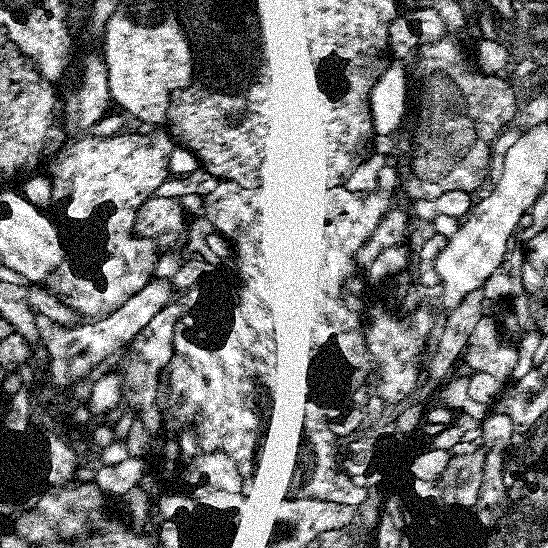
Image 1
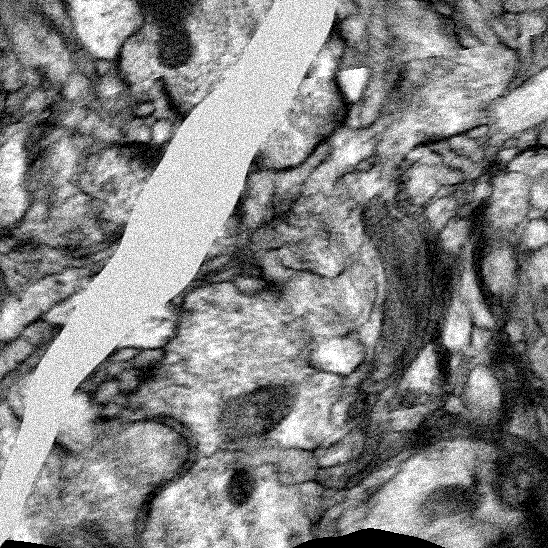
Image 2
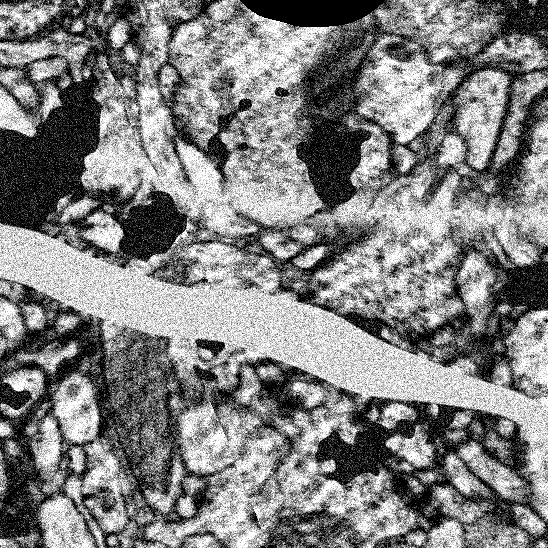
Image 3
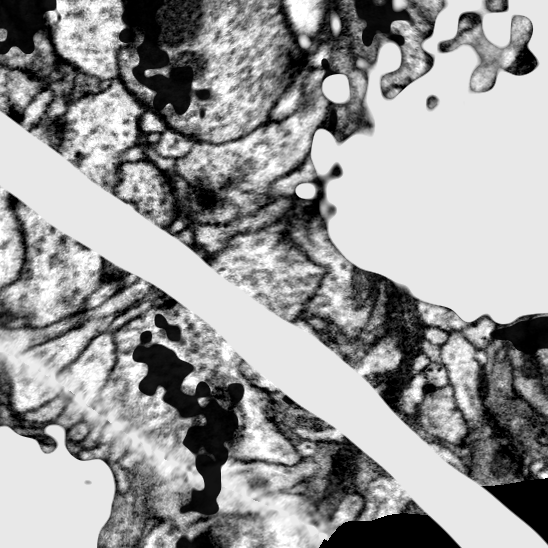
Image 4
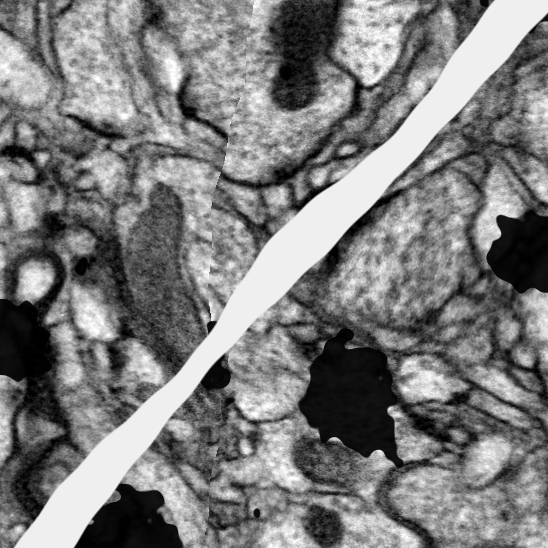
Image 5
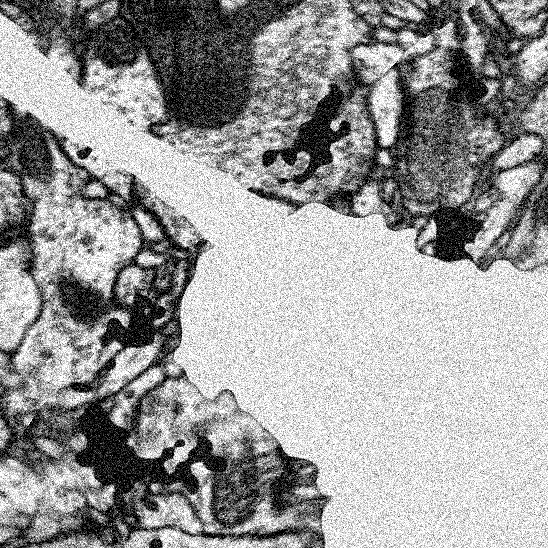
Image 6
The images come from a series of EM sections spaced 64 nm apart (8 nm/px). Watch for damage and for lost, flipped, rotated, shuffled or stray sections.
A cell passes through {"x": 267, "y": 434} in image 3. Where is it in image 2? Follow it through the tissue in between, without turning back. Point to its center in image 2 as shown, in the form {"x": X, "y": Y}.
{"x": 344, "y": 355}

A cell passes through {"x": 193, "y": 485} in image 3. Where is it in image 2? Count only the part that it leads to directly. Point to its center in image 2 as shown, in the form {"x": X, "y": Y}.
{"x": 360, "y": 375}

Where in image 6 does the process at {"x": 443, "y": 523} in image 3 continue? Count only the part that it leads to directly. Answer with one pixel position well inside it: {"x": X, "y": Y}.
{"x": 15, "y": 478}

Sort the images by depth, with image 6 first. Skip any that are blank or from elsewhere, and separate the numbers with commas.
6, 1, 4, 2, 5, 3

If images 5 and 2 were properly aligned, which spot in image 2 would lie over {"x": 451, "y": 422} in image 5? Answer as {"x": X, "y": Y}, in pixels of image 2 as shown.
{"x": 114, "y": 375}

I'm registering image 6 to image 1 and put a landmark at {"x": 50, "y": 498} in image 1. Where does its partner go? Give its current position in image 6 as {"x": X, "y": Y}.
{"x": 48, "y": 502}

